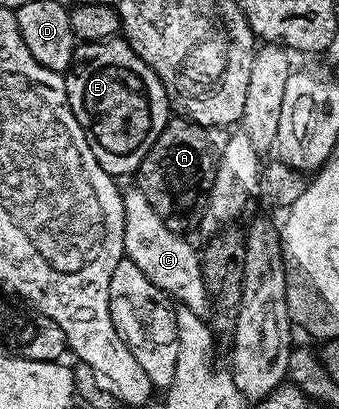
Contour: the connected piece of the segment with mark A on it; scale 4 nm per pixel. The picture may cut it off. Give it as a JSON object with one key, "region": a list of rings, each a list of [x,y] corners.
{"region":[[[184,117],[170,118],[163,133],[159,133],[155,145],[151,145],[147,157],[143,157],[141,167],[135,173],[135,183],[147,197],[147,201],[151,201],[151,209],[159,213],[167,229],[185,233],[188,232],[188,227],[196,228],[200,224],[201,218],[205,215],[205,207],[209,203],[209,190],[213,188],[217,163],[221,159],[229,136],[230,132],[224,127],[204,127]]]}

